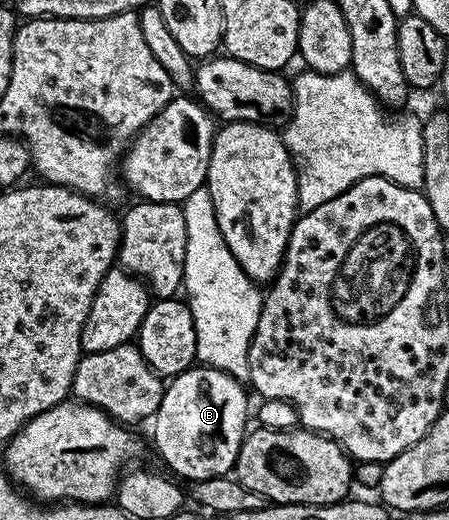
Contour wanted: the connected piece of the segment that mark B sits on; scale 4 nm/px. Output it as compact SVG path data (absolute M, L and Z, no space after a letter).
M195 364L184 373L175 374L169 379L162 392L160 408L152 419L154 446L158 449L159 456L175 470L173 473L179 479L190 478L191 483L207 482L210 478L221 474L229 475L233 471L242 440L248 433L245 389L247 390L247 387L232 375L207 364Z

